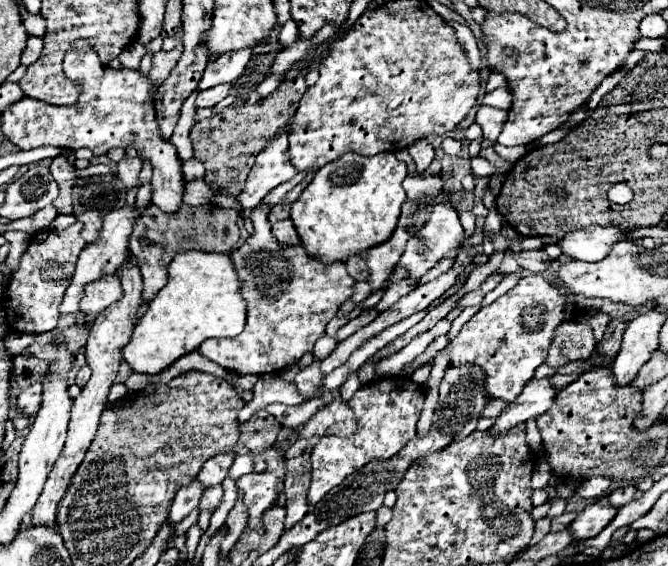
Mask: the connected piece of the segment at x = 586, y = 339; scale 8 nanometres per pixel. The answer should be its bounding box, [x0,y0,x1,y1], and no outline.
[547,321,597,367]

